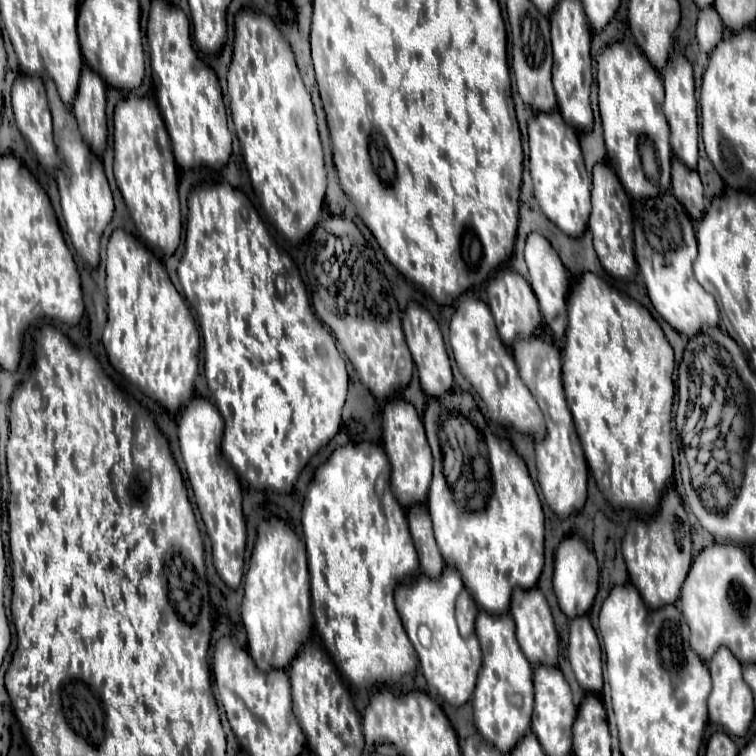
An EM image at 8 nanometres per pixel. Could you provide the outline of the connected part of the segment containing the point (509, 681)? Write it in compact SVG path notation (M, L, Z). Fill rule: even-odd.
M479 611L475 633L483 651L483 667L473 691L473 723L479 735L497 751L507 755L513 745L529 731L529 717L533 711L533 669L521 653L513 637L513 617L509 613L491 615Z

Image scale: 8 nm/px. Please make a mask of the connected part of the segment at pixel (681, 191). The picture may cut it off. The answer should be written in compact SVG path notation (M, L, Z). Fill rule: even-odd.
M673 159L671 171L671 193L681 201L683 209L689 213L693 221L701 219L705 213L705 195L703 183L697 171L689 171L679 159Z

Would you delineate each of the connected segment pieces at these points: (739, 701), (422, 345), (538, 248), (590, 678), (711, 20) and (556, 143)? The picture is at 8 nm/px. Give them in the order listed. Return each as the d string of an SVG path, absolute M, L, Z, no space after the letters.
M721 647L709 661L709 673L711 673L711 681L713 681L713 689L711 689L709 703L707 703L709 721L727 729L725 733L729 733L729 735L743 737L755 717L755 707L753 707L753 693L745 685L743 675L741 675L741 663L733 657L733 653L729 649Z
M409 303L407 311L403 315L403 331L405 331L409 351L413 355L413 363L419 373L419 383L421 383L423 393L431 399L443 397L453 387L453 377L451 377L451 363L449 363L449 355L447 355L439 325L435 323L435 319L431 317L429 311L419 307L417 303Z
M531 233L527 237L527 243L525 243L525 261L527 261L527 267L529 267L529 283L533 287L533 293L535 293L537 301L539 301L541 315L543 315L543 319L547 323L547 329L551 331L551 337L559 345L563 341L565 329L567 329L569 281L567 281L565 267L563 267L559 255L555 253L555 249L549 245L549 241L541 233Z
M577 617L569 623L569 663L577 677L577 683L589 693L601 693L603 689L603 663L597 633L589 617Z
M713 7L701 9L699 13L699 21L697 21L697 41L701 51L705 51L707 55L715 49L715 45L723 39L723 25L721 19L717 17L717 11Z
M555 109L553 113L535 113L533 119L529 121L529 171L533 177L533 185L535 185L535 199L541 207L541 211L569 237L581 237L587 229L587 221L589 221L589 213L591 213L591 177L585 171L585 163L583 163L583 155L581 155L581 147L579 147L579 139L577 133L573 131L573 127L569 127L563 117L559 115L559 111Z

